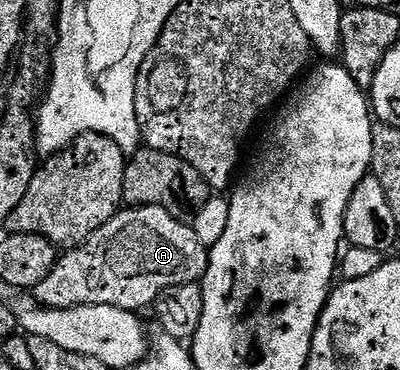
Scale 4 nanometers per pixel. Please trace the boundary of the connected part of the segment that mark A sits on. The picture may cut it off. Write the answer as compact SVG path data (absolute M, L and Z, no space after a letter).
M159 206L126 207L118 211L91 238L78 248L70 248L32 289L31 296L42 308L74 308L80 304L115 306L128 312L140 313L141 308L156 305L159 294L176 284L196 284L205 279L209 265L209 249L199 242L192 223L182 222Z

